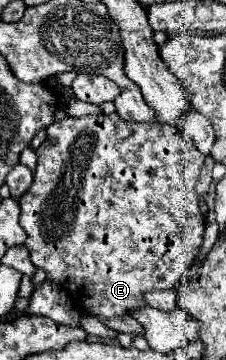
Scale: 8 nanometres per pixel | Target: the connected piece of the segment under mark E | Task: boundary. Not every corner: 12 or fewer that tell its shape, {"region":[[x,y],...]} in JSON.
{"region":[[116,113],[46,129],[20,225],[98,319],[196,261],[206,155]]}

